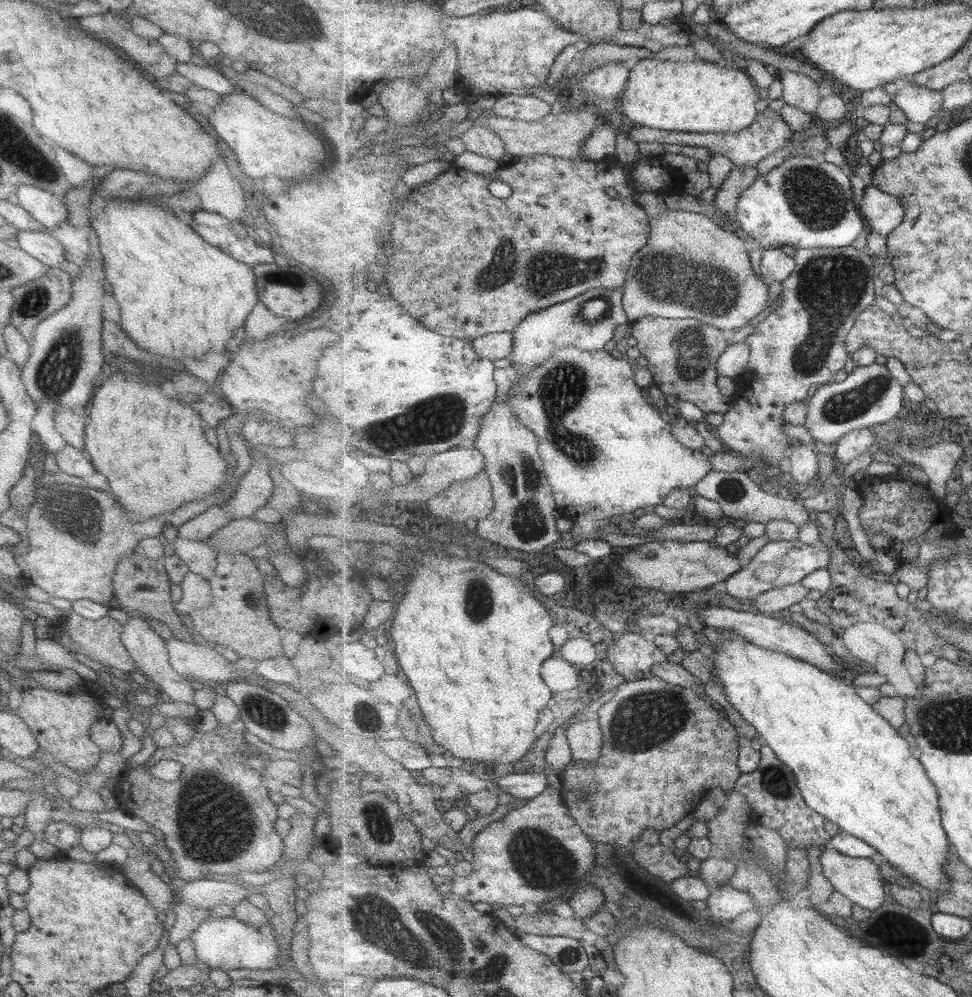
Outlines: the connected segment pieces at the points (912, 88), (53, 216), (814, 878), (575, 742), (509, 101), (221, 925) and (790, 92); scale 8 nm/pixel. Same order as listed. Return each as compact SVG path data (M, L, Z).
M913 80L899 84L893 102L901 109L911 123L933 124L944 117L944 97L942 92L915 85Z
M19 186L15 194L19 198L19 207L27 210L27 214L39 224L49 228L65 222L67 208L52 195L51 191L41 190L36 186Z
M811 846L807 848L807 858L809 858L809 881L805 888L811 894L810 900L813 907L818 907L819 904L830 900L831 895L835 892L833 883L823 872L821 855L824 848Z
M597 717L573 723L567 729L567 736L574 759L586 766L593 762L597 763L604 743L604 734Z
M518 92L514 95L497 97L491 113L505 118L531 122L541 120L550 112L551 104L547 104L543 98L533 98L533 96Z
M206 917L201 924L188 936L194 946L196 960L206 964L207 967L227 970L235 968L267 970L276 968L276 956L278 955L278 946L274 939L274 930L268 923L259 928L244 924L235 917Z
M791 71L781 73L780 80L784 86L781 99L809 114L812 119L817 117L819 104L823 101L817 82L801 72Z

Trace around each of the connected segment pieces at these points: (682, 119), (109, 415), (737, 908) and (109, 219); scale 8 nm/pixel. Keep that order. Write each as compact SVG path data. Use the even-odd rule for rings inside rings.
M642 59L631 71L631 75L629 78L629 83L627 83L626 90L624 91L623 96L621 96L622 103L622 114L623 118L626 121L635 122L639 126L649 127L653 129L659 130L669 130L669 132L687 132L687 133L698 133L698 134L706 134L706 133L717 133L717 134L735 134L737 132L741 132L741 130L745 130L745 128L749 128L753 121L756 119L757 106L755 106L755 102L759 100L758 92L756 84L753 83L753 79L751 76L746 74L745 70L739 68L730 68L717 66L715 62L707 63L707 61L701 61L701 63L697 63L694 61L663 61L660 59Z
M115 374L111 378L107 378L105 382L97 383L97 390L95 394L91 396L91 409L89 408L89 420L90 422L84 428L84 450L85 456L88 457L88 461L94 468L95 473L103 474L109 482L109 488L115 496L115 502L120 506L121 510L126 512L128 520L145 520L152 516L159 516L160 514L166 514L167 512L173 512L176 508L191 502L192 500L201 500L211 496L224 482L226 482L226 473L229 471L225 459L220 452L217 452L217 448L213 448L205 436L203 436L203 428L201 428L201 418L187 406L181 406L179 404L179 396L175 396L173 400L171 398L165 398L161 392L159 392L159 386L157 384L145 384L143 378L135 378L135 376L123 376L123 374ZM129 486L137 486L137 490L141 494L133 494Z
M727 884L711 889L711 894L706 900L707 911L713 921L734 921L744 912L755 908L756 904L750 894L737 890L734 886Z
M125 198L117 199L113 202L109 201L101 210L94 210L90 224L91 228L96 232L98 238L98 249L102 258L102 271L104 272L104 280L106 288L113 294L114 301L118 304L120 329L145 352L149 354L157 354L157 356L165 356L165 358L173 358L175 366L179 360L187 360L187 358L201 358L203 354L207 354L209 350L215 352L223 352L225 350L225 342L233 336L235 328L242 326L243 321L247 318L247 314L258 301L254 274L251 270L251 265L243 264L228 254L221 252L218 248L207 244L189 225L184 221L179 220L179 217L165 214L159 206L149 205L146 199L134 199L132 202L127 202Z

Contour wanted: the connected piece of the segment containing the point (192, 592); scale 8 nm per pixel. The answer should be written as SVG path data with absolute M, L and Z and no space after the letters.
M187 572L183 576L180 586L181 598L179 598L179 604L172 606L175 613L182 615L182 617L185 618L185 615L193 610L209 607L209 604L211 603L211 590L207 580L201 579L197 574Z

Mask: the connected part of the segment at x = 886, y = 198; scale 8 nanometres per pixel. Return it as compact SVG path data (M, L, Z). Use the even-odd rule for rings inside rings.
M871 184L864 188L862 203L860 204L860 210L863 214L864 220L870 226L872 232L876 230L879 234L888 237L891 232L895 230L899 225L903 224L903 216L905 216L905 208L900 200L891 194L883 192L879 187Z

